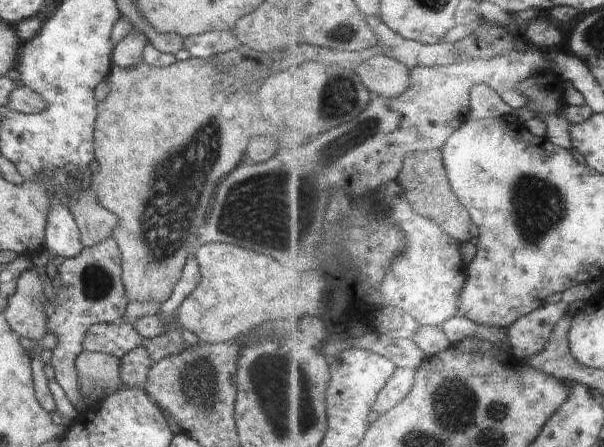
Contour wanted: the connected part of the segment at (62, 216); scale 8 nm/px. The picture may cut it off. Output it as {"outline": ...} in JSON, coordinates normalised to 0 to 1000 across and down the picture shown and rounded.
{"outline":[[[84,438],[89,454],[78,479],[78,506],[75,530],[75,559],[81,564],[84,582],[91,577],[121,577],[137,557],[131,512],[116,470],[111,470],[101,452]]]}

